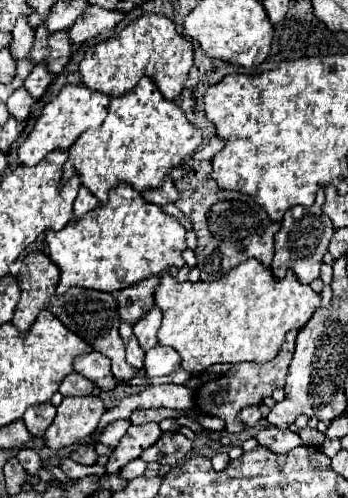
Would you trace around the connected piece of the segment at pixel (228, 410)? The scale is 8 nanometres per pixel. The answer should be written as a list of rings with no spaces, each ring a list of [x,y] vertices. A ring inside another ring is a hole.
[[[292,330],[286,334],[286,340],[284,340],[284,346],[280,350],[280,354],[272,360],[272,362],[266,362],[266,364],[256,364],[256,362],[242,362],[242,364],[232,364],[230,372],[224,374],[224,376],[218,376],[206,384],[202,384],[198,390],[196,390],[196,396],[194,396],[194,402],[196,406],[204,412],[204,414],[210,414],[210,416],[218,416],[226,422],[226,430],[228,432],[242,432],[244,430],[244,422],[240,420],[240,410],[246,408],[246,406],[252,406],[252,404],[260,404],[262,402],[262,396],[270,396],[272,390],[276,388],[282,388],[286,384],[286,372],[290,368],[290,360],[292,360],[292,354],[294,354],[294,344],[296,344],[296,334],[298,330]]]

